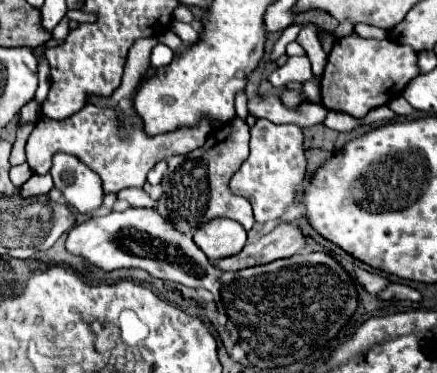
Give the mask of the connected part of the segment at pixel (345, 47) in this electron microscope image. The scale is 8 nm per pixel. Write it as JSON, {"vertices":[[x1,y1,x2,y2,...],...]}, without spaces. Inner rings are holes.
{"vertices":[[358,34,336,38,320,78,322,106,334,112,350,114,352,118,364,118,370,110,386,106,390,100,398,98,406,84,418,74,418,54,406,44,362,38]]}

